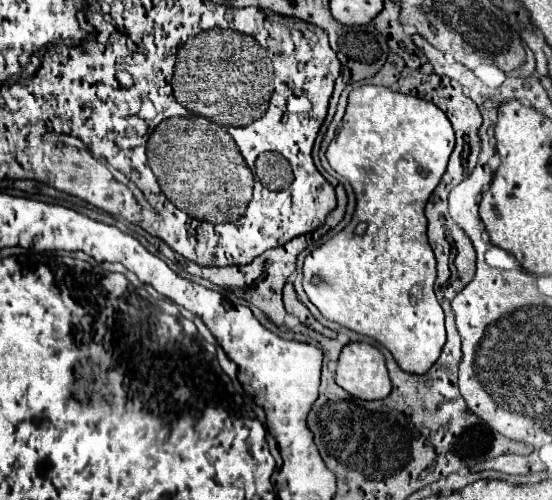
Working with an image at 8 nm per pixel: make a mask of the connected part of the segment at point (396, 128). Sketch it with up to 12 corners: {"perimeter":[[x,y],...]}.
{"perimeter":[[354,88],[330,166],[350,224],[304,260],[322,316],[410,374],[446,342],[424,206],[454,130]]}

